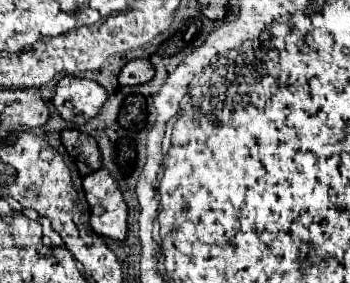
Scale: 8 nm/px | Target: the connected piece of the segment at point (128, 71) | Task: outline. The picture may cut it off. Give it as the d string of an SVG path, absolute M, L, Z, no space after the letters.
M133 59L121 69L117 81L123 85L139 85L139 83L147 83L153 77L153 73L155 73L153 65L147 59Z

